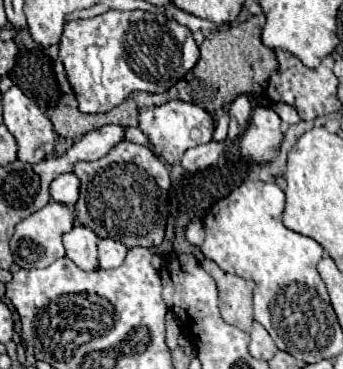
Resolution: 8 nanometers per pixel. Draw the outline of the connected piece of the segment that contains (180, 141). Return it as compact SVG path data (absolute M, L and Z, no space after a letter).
M171 100L159 106L139 108L137 118L139 118L139 130L149 138L149 148L169 164L179 164L187 148L207 144L213 138L215 130L215 122L209 112L183 100Z

